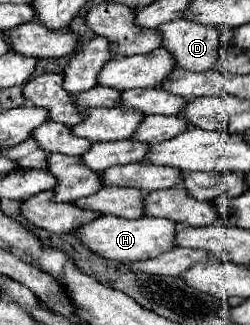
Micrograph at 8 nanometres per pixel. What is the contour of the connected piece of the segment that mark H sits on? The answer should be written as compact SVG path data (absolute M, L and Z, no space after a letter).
M97 217L95 221L89 221L75 229L75 235L83 245L87 245L89 251L93 251L99 257L121 261L121 263L133 263L133 261L145 261L153 259L167 249L173 249L175 239L175 223L161 217L139 217L139 219L121 219L121 217Z

